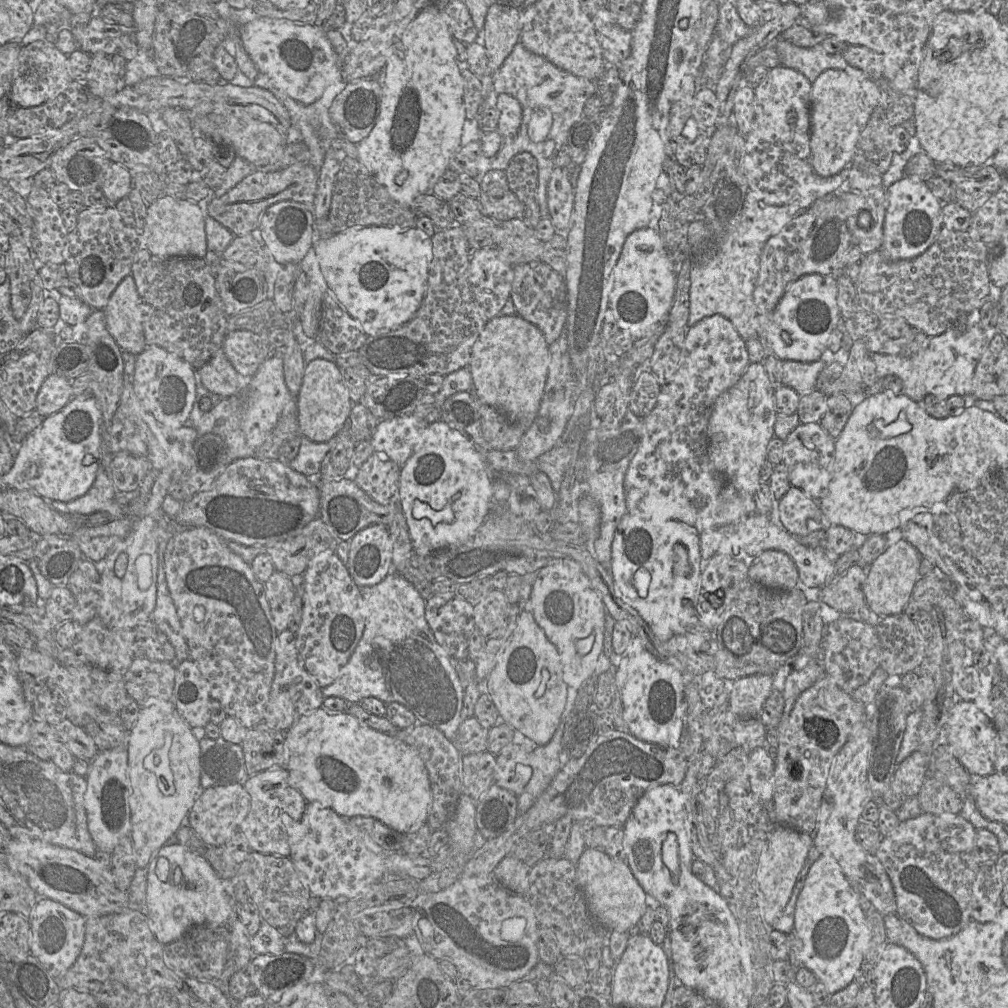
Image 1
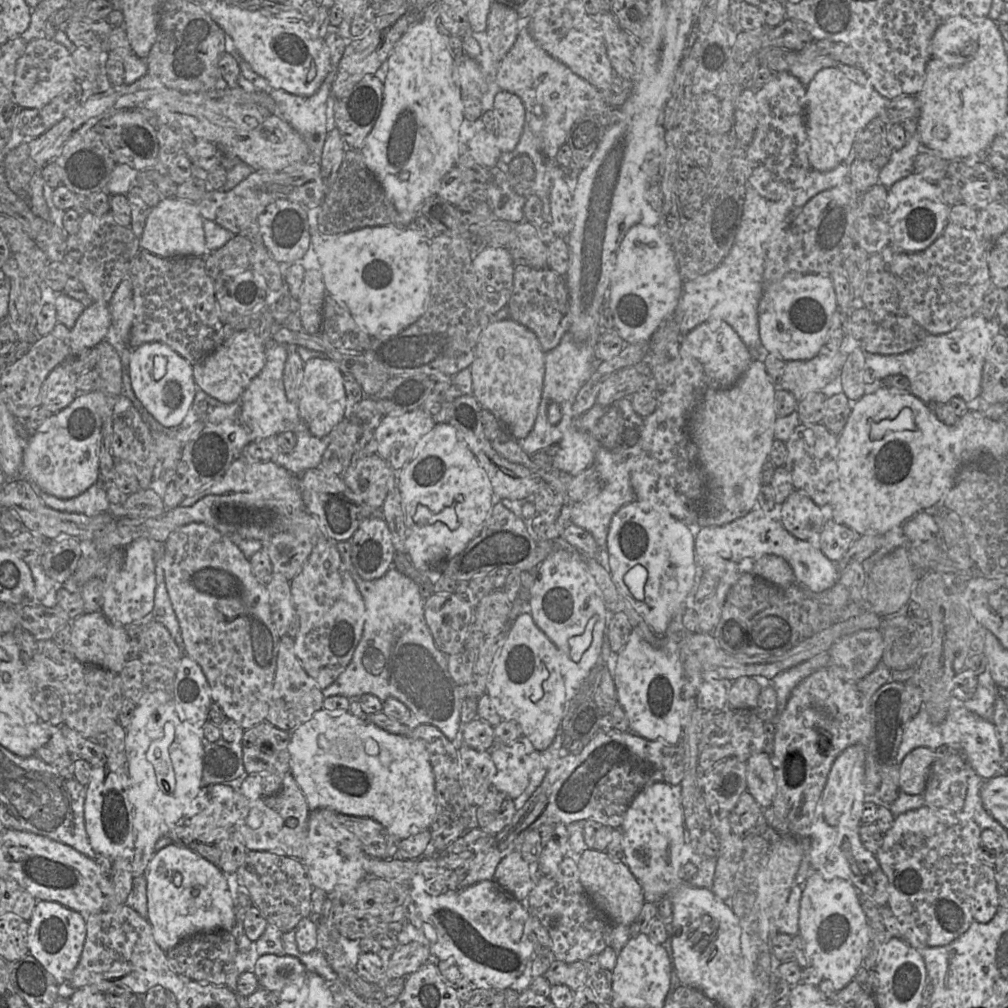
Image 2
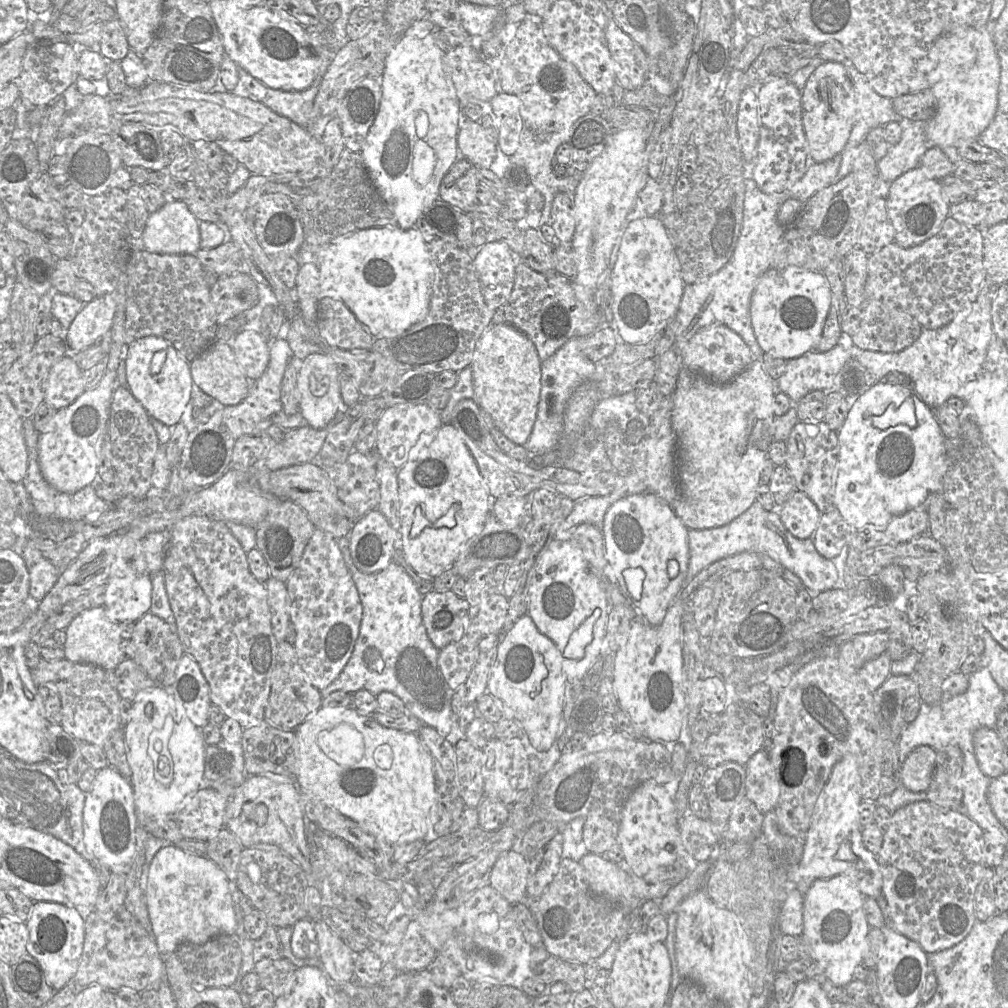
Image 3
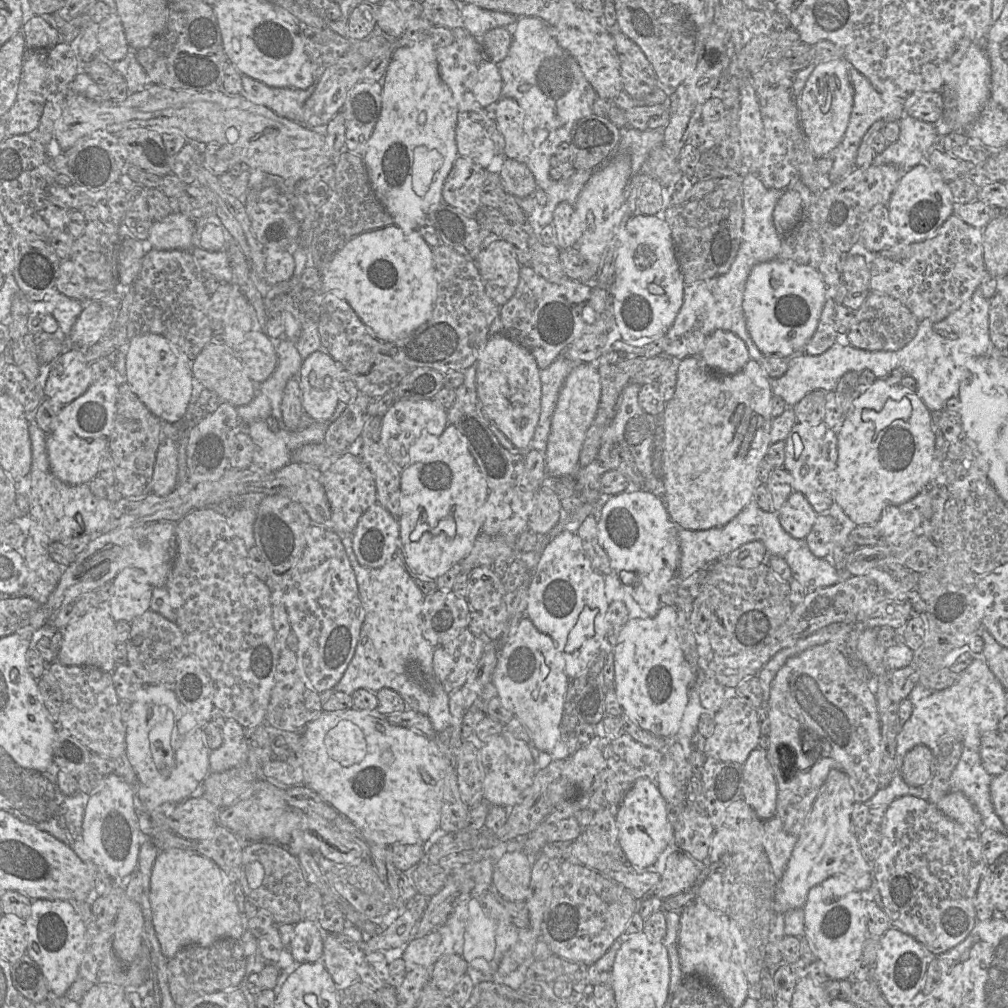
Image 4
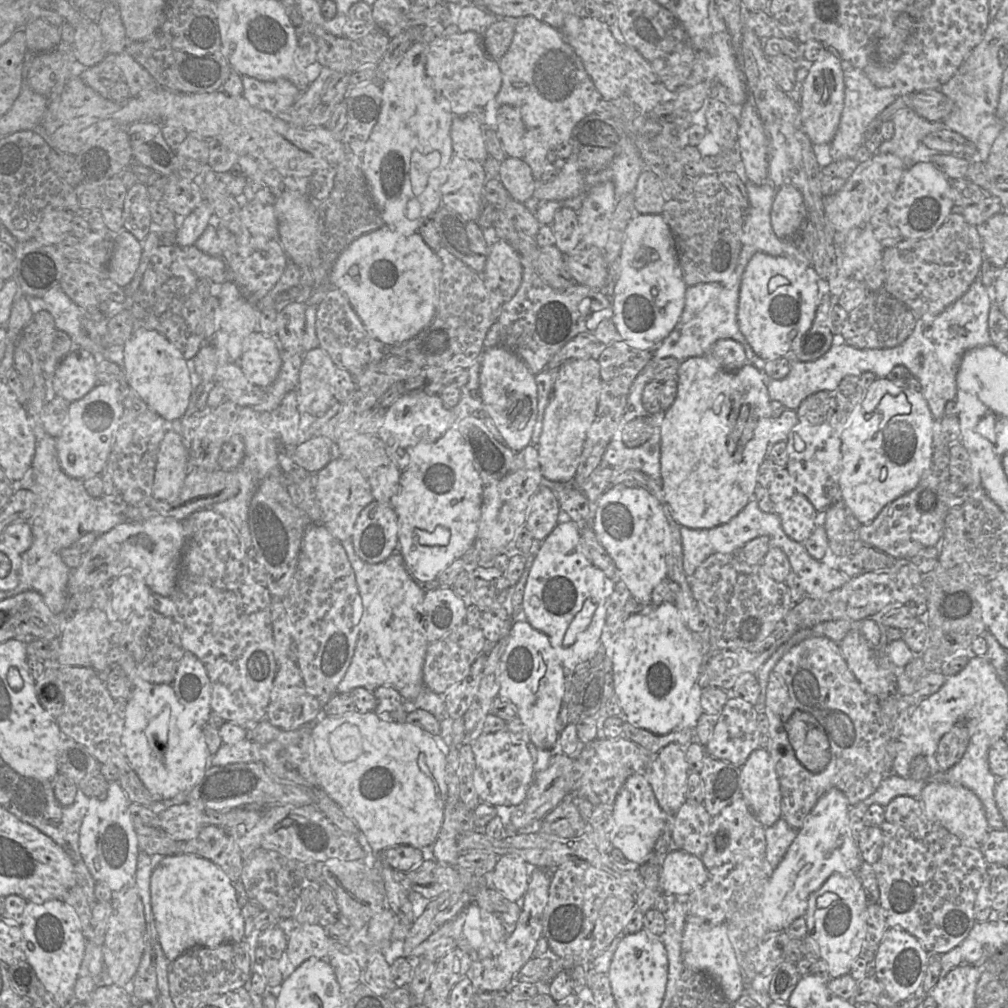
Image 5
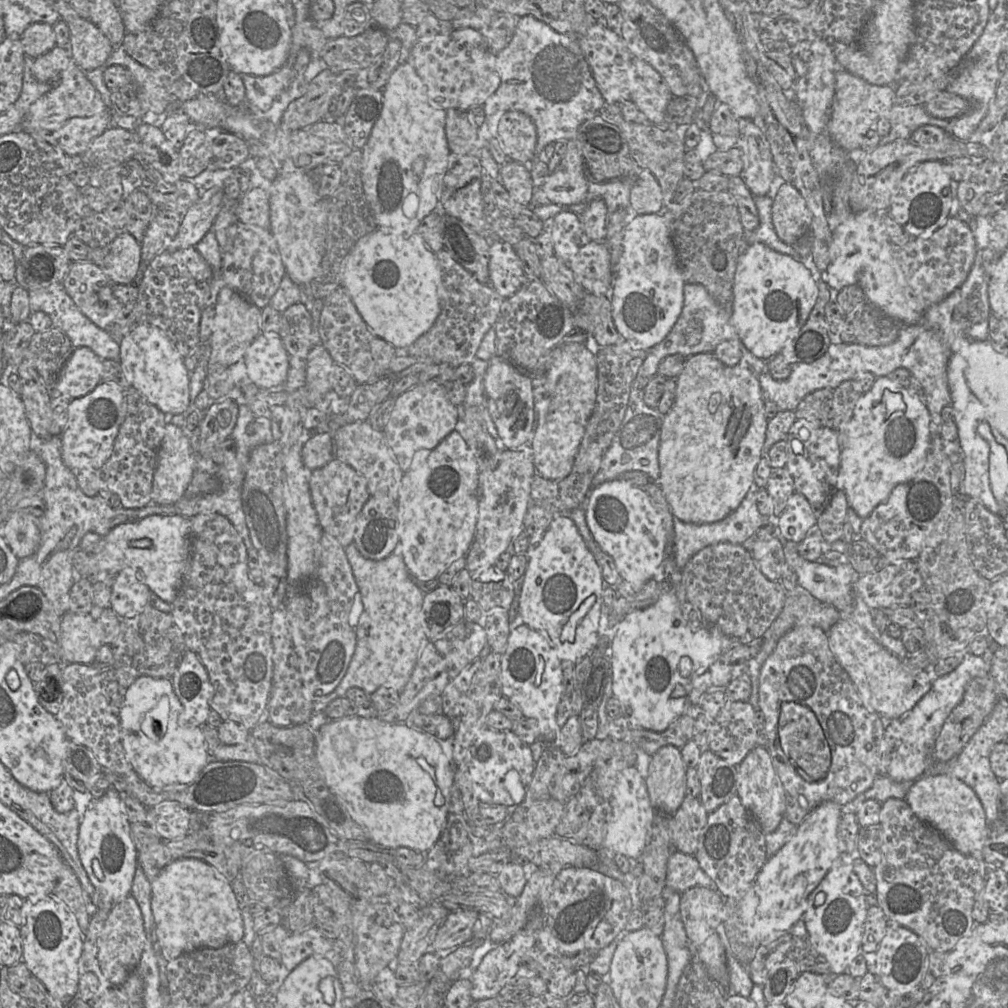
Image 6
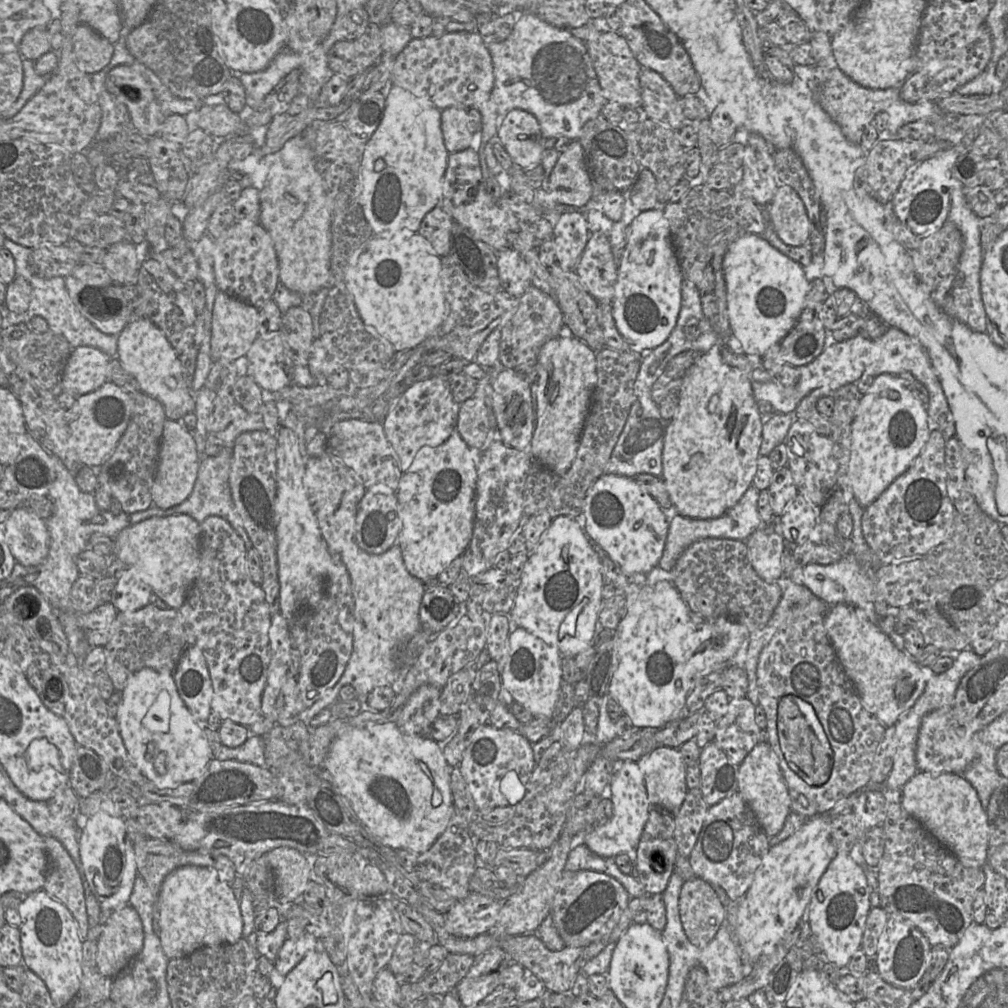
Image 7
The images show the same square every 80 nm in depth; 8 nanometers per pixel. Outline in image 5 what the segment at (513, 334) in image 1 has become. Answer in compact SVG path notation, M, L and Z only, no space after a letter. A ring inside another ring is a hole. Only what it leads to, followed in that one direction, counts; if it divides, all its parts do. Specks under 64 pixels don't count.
M497 345L484 349L479 371L480 396L506 446L518 452L530 444L537 414L535 375L516 355Z

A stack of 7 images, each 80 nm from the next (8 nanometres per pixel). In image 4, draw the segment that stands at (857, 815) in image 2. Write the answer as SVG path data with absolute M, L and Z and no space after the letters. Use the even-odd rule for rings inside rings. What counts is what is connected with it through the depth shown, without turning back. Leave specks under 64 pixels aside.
M832 769L814 801L778 882L774 904L776 911L786 913L791 909L803 908L808 891L834 875L846 876L860 891L868 891L873 883L872 864L863 855L858 837L852 830L854 803L854 792L848 775L841 770Z

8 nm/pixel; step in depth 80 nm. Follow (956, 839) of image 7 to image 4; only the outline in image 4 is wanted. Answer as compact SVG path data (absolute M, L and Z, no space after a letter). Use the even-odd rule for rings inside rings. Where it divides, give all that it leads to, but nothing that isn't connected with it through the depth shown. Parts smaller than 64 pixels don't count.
M951 791L942 797L937 803L937 808L947 817L956 821L968 832L979 832L982 827L981 816L960 791Z

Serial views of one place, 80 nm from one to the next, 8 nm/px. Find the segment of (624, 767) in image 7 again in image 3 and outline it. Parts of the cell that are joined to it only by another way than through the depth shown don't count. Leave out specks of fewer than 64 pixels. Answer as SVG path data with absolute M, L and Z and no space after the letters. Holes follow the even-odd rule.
M648 780L638 785L628 797L618 824L617 841L630 870L643 877L659 867L671 867L675 862L692 872L697 862L682 843L674 800L664 785Z

